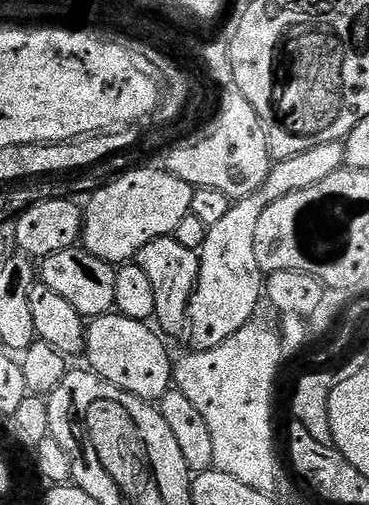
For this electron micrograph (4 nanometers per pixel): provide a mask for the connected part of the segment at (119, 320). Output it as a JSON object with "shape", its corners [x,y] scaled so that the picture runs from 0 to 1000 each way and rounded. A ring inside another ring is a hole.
{"shape":[[[320,620],[295,624],[266,624],[260,632],[244,634],[230,648],[230,705],[233,725],[255,741],[274,745],[285,754],[317,762],[339,778],[350,778],[374,790],[428,794],[442,788],[447,776],[469,766],[469,709],[453,697],[453,687],[439,679],[434,657],[417,646],[401,644],[385,632],[352,632]]]}

